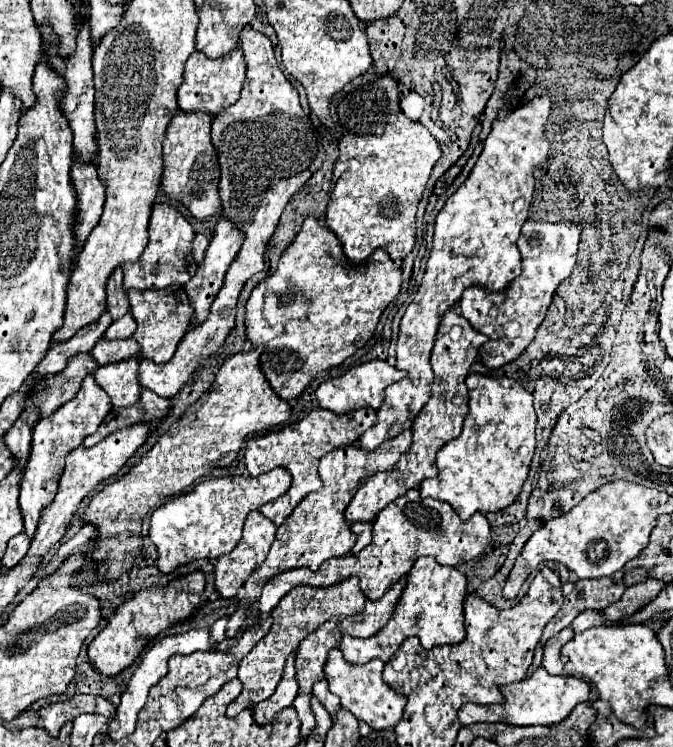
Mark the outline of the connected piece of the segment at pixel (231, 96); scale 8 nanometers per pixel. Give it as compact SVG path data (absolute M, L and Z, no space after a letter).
M238 48L216 60L204 56L202 52L194 52L186 60L184 82L178 88L178 108L182 112L206 112L210 116L216 116L222 108L232 106L240 98L244 74L246 74L244 56Z

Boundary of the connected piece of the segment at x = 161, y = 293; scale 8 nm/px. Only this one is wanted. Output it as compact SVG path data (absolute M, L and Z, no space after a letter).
M174 286L164 290L128 290L128 302L132 316L138 322L138 328L132 334L132 338L140 346L140 358L154 360L156 364L168 362L190 326L192 308L184 288L176 286L176 296L174 296Z

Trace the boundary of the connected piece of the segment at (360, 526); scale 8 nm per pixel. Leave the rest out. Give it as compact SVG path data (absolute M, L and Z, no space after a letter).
M354 522L352 530L356 532L358 542L354 544L354 550L350 554L356 554L356 552L360 552L372 540L372 522Z

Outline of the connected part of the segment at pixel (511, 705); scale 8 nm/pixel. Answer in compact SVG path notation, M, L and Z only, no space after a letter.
M540 666L530 678L524 678L520 682L500 686L500 692L504 696L502 704L464 704L458 710L458 720L462 726L476 724L476 722L504 722L504 724L516 724L516 726L532 726L532 724L560 724L572 708L580 702L586 702L590 696L590 684L580 678L572 676L550 676L544 666Z

